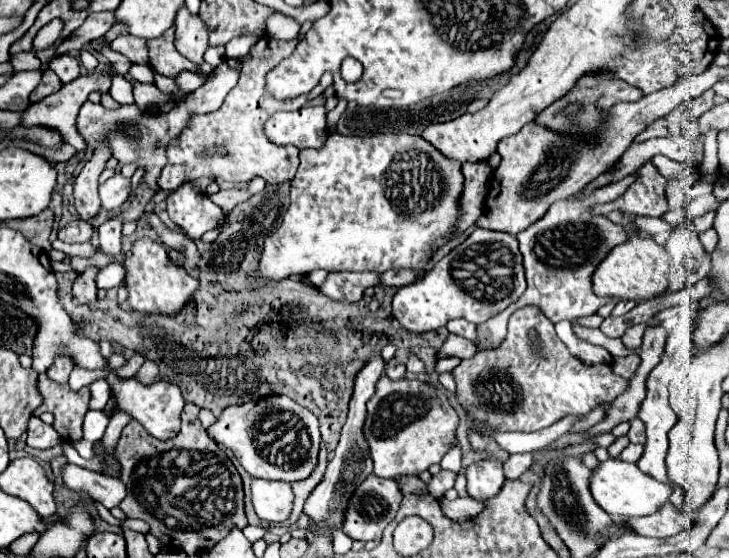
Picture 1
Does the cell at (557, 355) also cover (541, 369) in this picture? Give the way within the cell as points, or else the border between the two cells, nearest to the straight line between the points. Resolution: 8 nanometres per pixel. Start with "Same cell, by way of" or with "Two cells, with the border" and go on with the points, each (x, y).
Same cell, by way of (551, 366)

